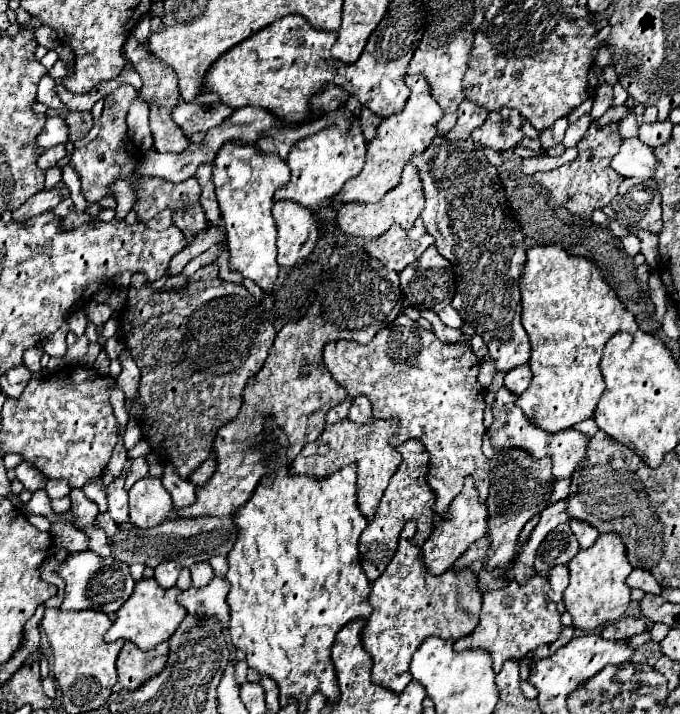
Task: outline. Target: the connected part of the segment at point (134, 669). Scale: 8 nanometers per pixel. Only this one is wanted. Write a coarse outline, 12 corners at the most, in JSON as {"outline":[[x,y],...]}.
{"outline":[[126,642],[114,692],[136,690],[168,662],[168,642],[150,652]]}

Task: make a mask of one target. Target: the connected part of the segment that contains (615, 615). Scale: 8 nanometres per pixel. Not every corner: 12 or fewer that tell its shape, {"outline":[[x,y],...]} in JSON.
{"outline":[[600,534],[568,568],[574,628],[622,618],[632,566],[618,534]]}

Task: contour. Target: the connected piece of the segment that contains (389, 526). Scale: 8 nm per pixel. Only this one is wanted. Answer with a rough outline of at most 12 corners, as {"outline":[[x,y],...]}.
{"outline":[[418,440],[398,446],[402,464],[358,544],[376,580],[394,556],[406,520],[416,544],[434,530],[428,454]]}

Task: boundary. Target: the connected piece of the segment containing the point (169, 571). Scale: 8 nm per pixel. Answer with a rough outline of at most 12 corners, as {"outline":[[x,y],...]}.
{"outline":[[178,562],[156,566],[154,578],[162,588],[176,584],[182,566]]}

